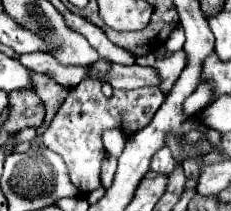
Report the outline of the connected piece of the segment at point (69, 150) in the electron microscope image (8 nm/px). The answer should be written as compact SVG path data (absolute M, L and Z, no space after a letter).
M87 80L75 86L69 92L67 100L57 110L55 118L51 120L49 128L43 132L43 144L59 154L67 164L67 172L71 182L83 192L89 194L91 190L101 186L101 162L105 158L105 148L101 136L109 128L117 128L125 134L135 134L151 122L153 114L163 104L163 92L157 86L151 88L137 88L137 90L113 90L111 98L105 98L101 84L97 80Z

